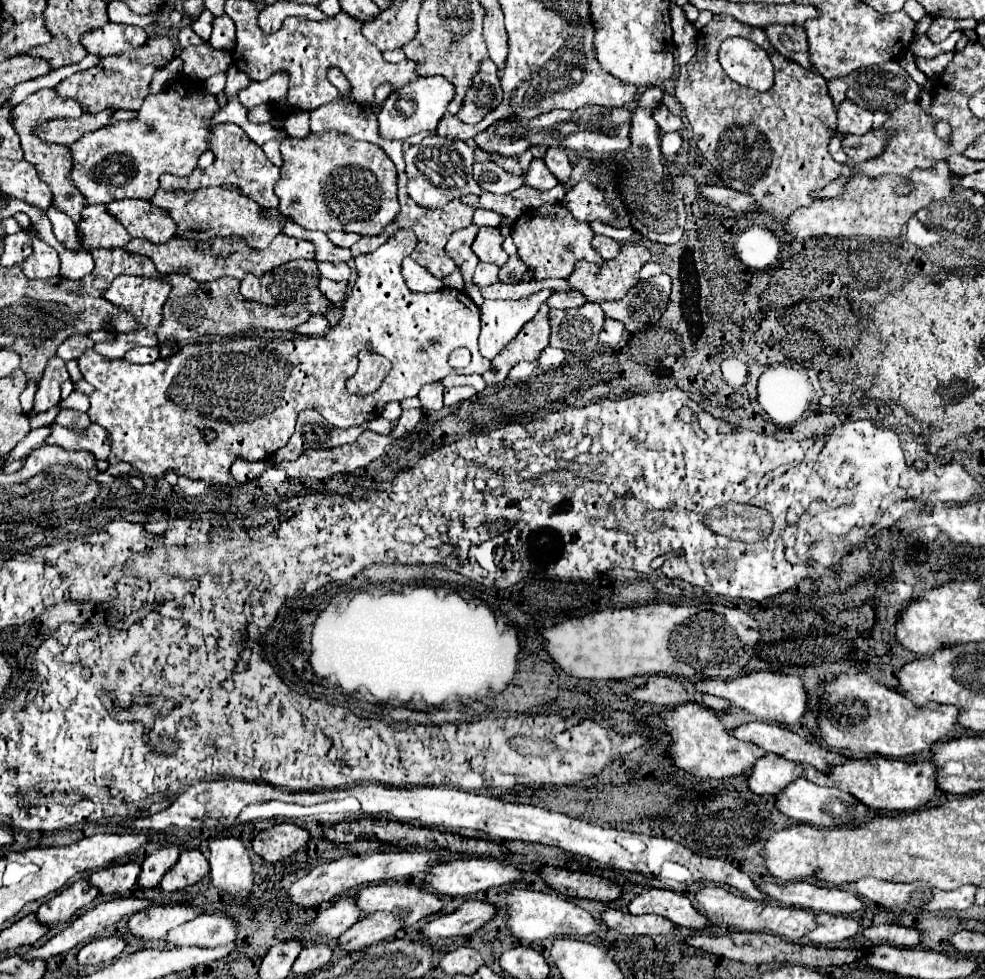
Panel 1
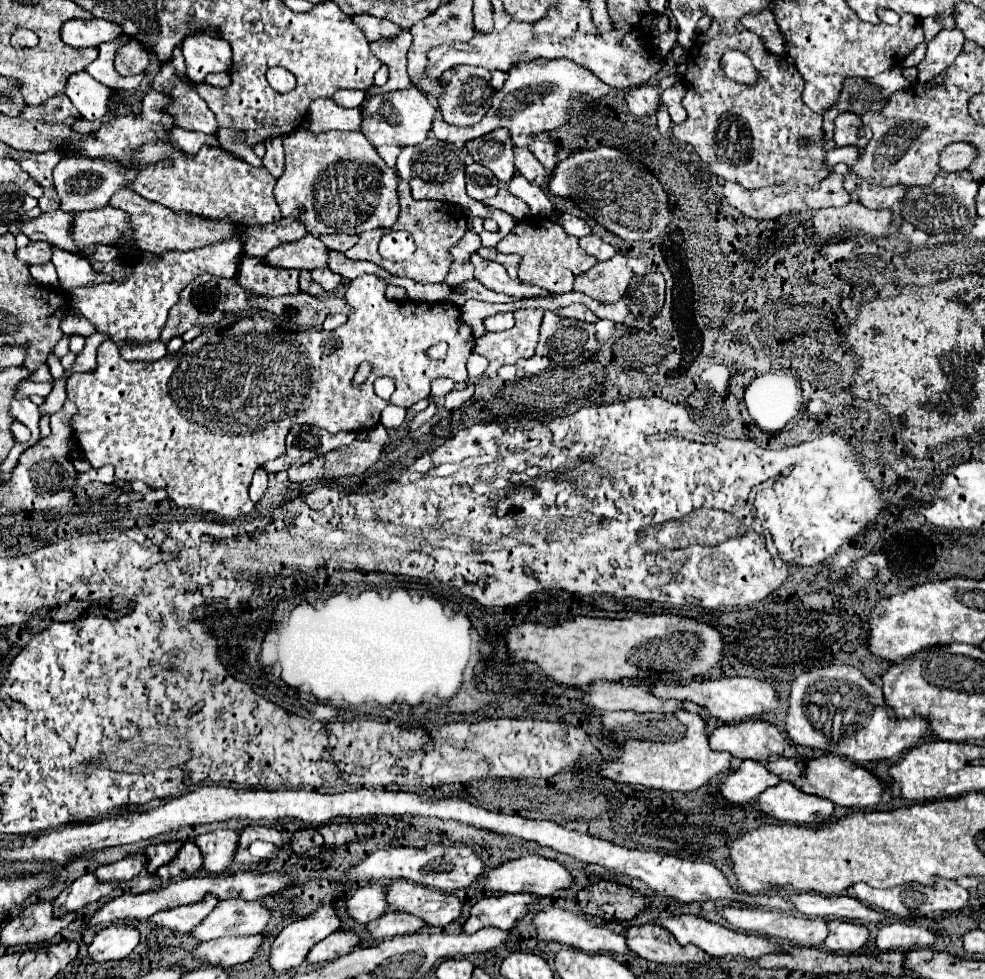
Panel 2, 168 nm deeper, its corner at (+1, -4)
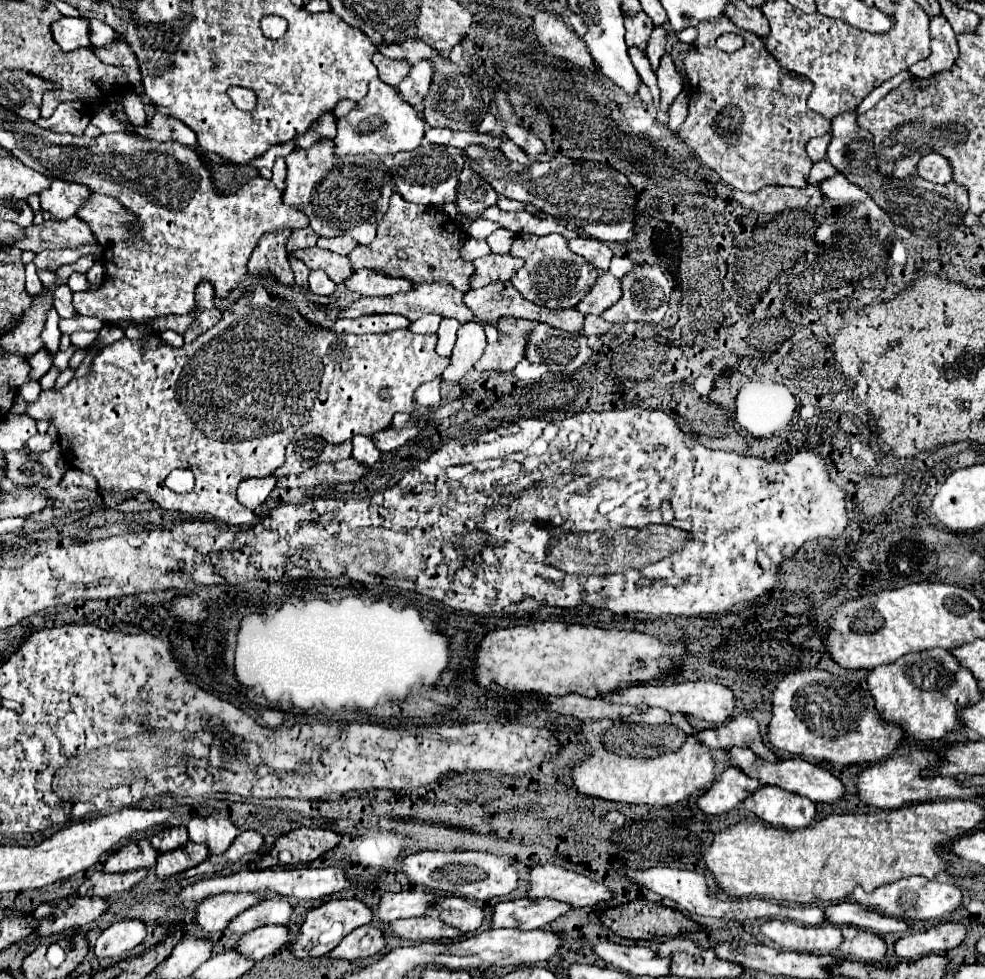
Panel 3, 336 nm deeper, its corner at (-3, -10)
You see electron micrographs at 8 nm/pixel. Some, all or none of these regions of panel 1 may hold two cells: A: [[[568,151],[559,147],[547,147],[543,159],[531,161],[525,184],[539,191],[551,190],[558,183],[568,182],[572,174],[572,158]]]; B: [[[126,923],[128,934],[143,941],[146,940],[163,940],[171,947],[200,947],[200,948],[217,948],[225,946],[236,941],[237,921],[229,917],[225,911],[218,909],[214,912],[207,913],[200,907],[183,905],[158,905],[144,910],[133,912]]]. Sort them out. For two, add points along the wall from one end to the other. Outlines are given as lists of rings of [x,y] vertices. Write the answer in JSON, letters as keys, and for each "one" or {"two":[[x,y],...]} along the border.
{"A":{"two":[[543,158],[547,169],[558,182]]},"B":{"two":[[203,913],[173,927],[162,939]]}}

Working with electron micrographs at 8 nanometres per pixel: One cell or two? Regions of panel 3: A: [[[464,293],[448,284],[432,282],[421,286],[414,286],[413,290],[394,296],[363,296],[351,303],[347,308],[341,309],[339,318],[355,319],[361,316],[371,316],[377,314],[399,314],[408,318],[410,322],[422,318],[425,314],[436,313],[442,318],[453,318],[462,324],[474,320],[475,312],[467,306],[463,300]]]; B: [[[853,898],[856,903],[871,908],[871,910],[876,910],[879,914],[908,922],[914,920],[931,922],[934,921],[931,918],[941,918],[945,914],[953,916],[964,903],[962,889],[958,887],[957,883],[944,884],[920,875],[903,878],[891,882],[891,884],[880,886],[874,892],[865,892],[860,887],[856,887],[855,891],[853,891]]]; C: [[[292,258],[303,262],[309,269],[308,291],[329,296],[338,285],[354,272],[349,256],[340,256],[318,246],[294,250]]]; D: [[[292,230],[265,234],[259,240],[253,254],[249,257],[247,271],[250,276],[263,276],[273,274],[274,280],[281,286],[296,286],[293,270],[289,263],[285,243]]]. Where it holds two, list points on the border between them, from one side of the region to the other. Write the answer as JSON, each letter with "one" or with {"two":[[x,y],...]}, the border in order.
{"A":"one","B":"one","C":{"two":[[310,271],[321,269],[337,285]]},"D":"one"}

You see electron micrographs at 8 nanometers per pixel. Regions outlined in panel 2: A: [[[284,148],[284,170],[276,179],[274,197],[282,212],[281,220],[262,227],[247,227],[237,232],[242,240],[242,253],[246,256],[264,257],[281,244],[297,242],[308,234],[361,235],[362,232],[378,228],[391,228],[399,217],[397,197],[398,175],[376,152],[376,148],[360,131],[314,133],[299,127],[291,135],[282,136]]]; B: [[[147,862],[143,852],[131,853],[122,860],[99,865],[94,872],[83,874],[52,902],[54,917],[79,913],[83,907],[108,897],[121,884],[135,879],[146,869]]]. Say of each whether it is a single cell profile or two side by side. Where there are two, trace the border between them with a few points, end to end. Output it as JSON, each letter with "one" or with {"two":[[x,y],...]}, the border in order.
{"A":{"two":[[282,217],[295,217],[309,233]]},"B":{"two":[[92,872],[100,881],[117,881],[120,884]]}}

